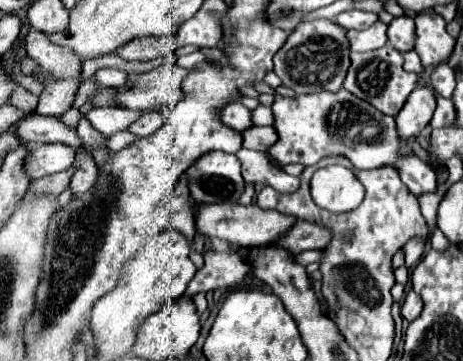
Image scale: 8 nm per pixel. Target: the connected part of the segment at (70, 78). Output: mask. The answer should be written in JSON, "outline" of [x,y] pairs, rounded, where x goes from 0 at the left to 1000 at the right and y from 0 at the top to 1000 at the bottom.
{"outline":[[[67,80],[58,91],[58,108],[54,108],[54,136],[58,136],[58,152],[89,186],[84,202],[76,202],[71,213],[76,219],[93,219],[93,213],[110,213],[110,224],[97,224],[97,247],[93,258],[84,263],[84,291],[80,291],[80,313],[84,319],[114,319],[114,324],[132,324],[162,280],[162,258],[175,235],[175,163],[166,158],[166,147],[158,147],[149,130],[136,130],[136,125],[123,125],[123,119],[110,119],[110,108],[80,86],[80,80]]]}

